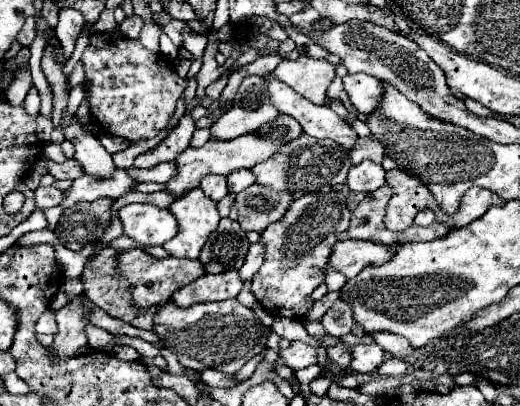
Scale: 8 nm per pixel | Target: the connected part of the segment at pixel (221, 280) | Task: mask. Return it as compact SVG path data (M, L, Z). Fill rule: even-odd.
M226 270L224 274L204 274L202 278L186 284L172 294L176 306L190 306L194 302L220 302L236 298L242 290L238 270Z

